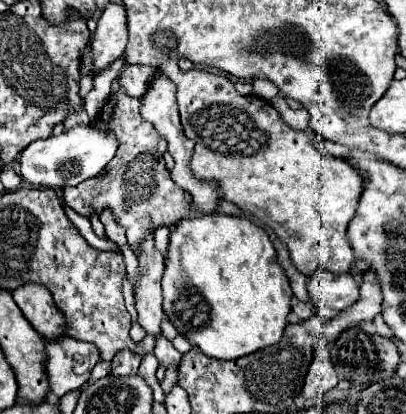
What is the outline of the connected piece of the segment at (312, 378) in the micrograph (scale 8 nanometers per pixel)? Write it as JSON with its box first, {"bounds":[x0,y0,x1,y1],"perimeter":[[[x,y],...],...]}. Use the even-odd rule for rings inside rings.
{"bounds":[301,344,339,398],"perimeter":[[[317,344],[313,364],[309,366],[309,372],[305,376],[305,384],[301,390],[303,398],[317,398],[337,386],[339,378],[337,378],[333,364],[331,364],[329,348],[331,348],[329,344]]]}

